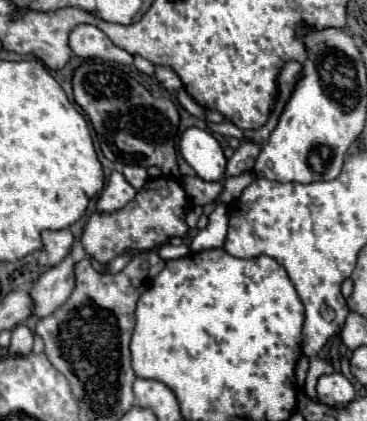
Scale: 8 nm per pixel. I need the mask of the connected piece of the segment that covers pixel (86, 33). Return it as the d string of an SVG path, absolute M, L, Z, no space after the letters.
M76 25L70 33L70 49L82 59L104 59L131 65L133 56L120 49L94 25Z

